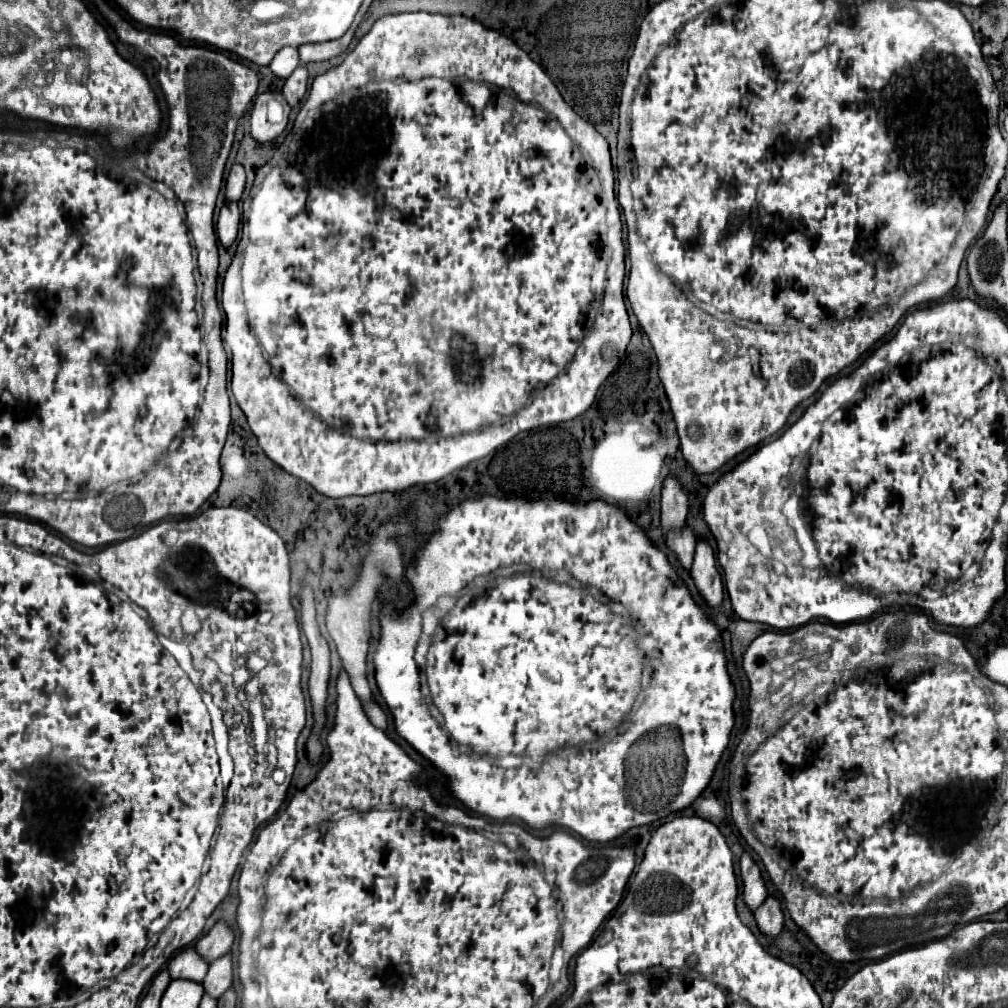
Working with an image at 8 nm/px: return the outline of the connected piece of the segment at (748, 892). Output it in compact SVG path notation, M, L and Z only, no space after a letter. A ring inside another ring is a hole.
M745 851L741 855L741 877L743 877L743 899L751 911L755 911L767 897L767 887L759 865Z

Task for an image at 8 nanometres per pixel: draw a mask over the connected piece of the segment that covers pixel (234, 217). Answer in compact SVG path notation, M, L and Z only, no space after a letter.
M225 203L225 205L221 207L219 221L217 221L217 239L219 239L221 245L231 247L231 243L233 243L235 237L237 237L239 223L241 223L239 203Z

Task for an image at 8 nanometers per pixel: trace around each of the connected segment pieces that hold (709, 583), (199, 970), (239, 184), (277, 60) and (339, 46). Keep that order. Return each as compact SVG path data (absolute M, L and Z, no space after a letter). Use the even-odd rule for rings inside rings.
M707 539L697 541L695 559L691 565L691 577L693 577L699 593L703 595L703 599L711 607L717 607L723 599L723 583L721 583L721 575L717 569L713 549L711 549Z
M195 947L183 949L167 965L171 979L191 979L191 981L199 981L199 983L207 975L207 967L209 967L209 963L205 963L205 959L201 959L201 955L197 955Z
M237 163L237 165L231 167L231 171L229 171L227 185L225 185L225 195L227 195L227 199L231 199L231 201L239 201L241 195L243 195L243 191L245 191L245 169L243 169L243 165Z
M283 47L271 61L271 71L281 77L281 79L287 79L295 67L299 65L299 59L297 59L297 49L295 47Z
M355 25L349 29L349 33L345 33L339 39L333 41L325 41L325 43L307 43L299 47L299 57L303 63L311 63L311 61L327 61L331 57L337 57L341 53L347 51L353 35L355 35Z

